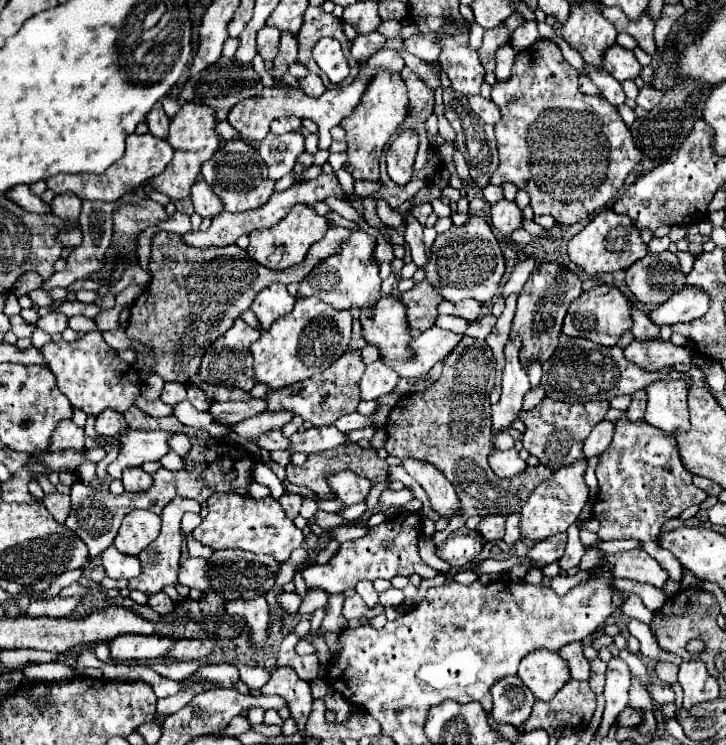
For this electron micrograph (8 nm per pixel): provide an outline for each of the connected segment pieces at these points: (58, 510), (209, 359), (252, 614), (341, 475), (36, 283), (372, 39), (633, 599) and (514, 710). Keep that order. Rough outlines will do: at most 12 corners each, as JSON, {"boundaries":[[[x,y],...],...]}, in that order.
{"boundaries":[[[63,494],[43,498],[57,522],[65,522],[71,500]],[[235,320],[205,352],[199,376],[251,390],[259,330]],[[265,596],[225,604],[247,620],[255,648],[265,646],[269,610]],[[341,470],[327,478],[343,508],[365,502],[371,480]],[[25,274],[13,286],[15,296],[25,296],[41,288],[37,274]],[[379,32],[357,34],[351,42],[351,56],[367,60],[385,44]],[[621,590],[621,612],[645,624],[653,612],[637,594]],[[519,676],[493,684],[497,722],[521,726],[535,702]]]}

